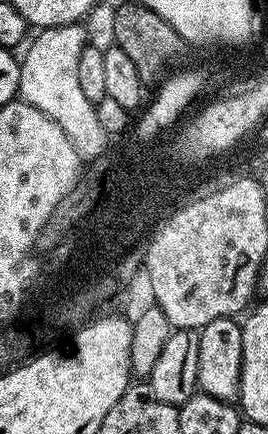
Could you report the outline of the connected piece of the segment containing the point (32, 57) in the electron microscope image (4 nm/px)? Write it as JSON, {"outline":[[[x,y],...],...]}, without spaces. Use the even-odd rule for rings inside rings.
{"outline":[[[82,23],[61,26],[60,28],[44,28],[38,33],[39,36],[35,41],[32,39],[26,45],[27,53],[21,56],[20,63],[20,82],[18,95],[26,104],[37,106],[41,114],[49,112],[92,112],[96,105],[89,99],[85,98],[77,79],[77,61],[81,56],[81,50],[88,47],[87,32],[83,29]]]}

